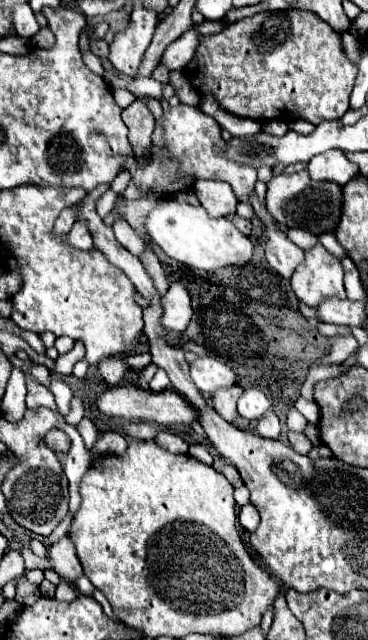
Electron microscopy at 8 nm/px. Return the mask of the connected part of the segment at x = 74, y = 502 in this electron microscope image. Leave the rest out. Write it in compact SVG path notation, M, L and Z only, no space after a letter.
M65 423L58 425L58 429L65 431L71 437L71 451L65 459L65 475L69 479L69 513L75 513L81 505L81 495L79 495L79 481L81 477L87 473L89 469L89 461L91 461L91 453L85 449L83 439L79 435L79 431L71 425Z

